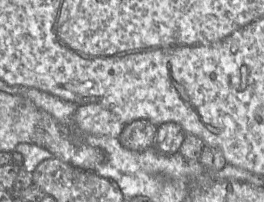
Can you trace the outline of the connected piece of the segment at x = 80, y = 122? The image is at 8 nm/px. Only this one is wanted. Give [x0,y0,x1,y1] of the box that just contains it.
[74,103,125,138]

